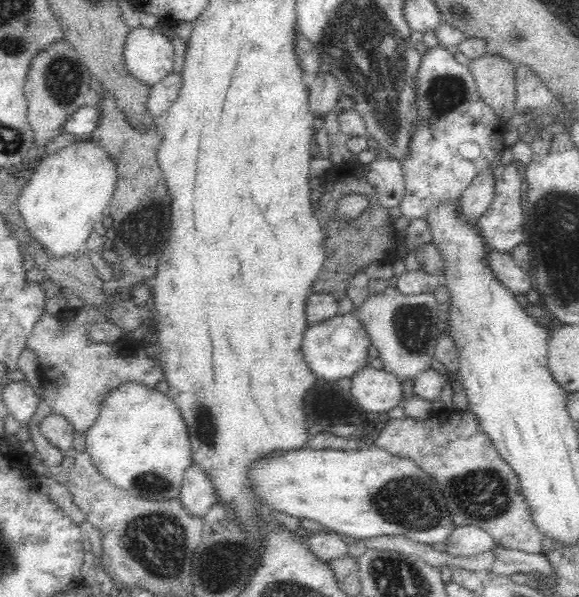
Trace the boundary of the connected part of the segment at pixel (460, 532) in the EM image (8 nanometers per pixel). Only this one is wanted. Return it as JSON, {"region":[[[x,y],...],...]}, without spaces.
{"region":[[[462,525],[455,527],[452,536],[446,541],[445,551],[454,557],[471,557],[492,551],[497,545],[493,534],[484,527]]]}

